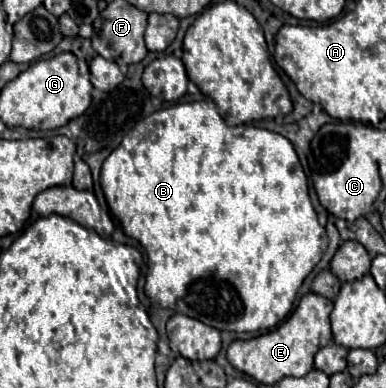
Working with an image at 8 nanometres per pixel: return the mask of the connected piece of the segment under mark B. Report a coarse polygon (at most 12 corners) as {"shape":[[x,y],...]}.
{"shape":[[211,99],[101,187],[151,301],[273,329],[327,248],[289,139]]}

